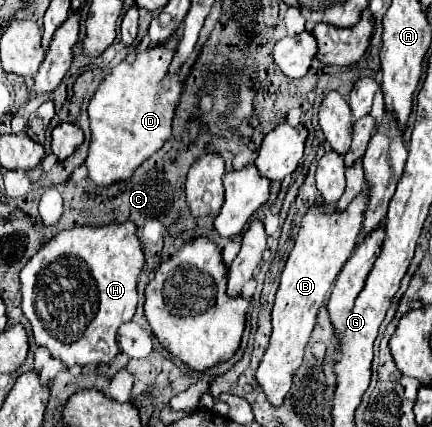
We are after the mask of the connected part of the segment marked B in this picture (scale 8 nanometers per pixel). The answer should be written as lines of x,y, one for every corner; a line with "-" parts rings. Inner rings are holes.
366,190
352,200
344,212
326,214
322,206
312,206
302,218
294,248
286,260
286,266
280,274
280,286
276,292
274,308
271,312
272,333
270,344
260,360
256,370
256,380
266,396
266,400
278,408
282,406
286,394
292,388
292,376
302,364
304,348
312,334
318,308
322,306
326,294
332,290
332,284
352,256
360,234
360,222
364,218
364,204
368,202

